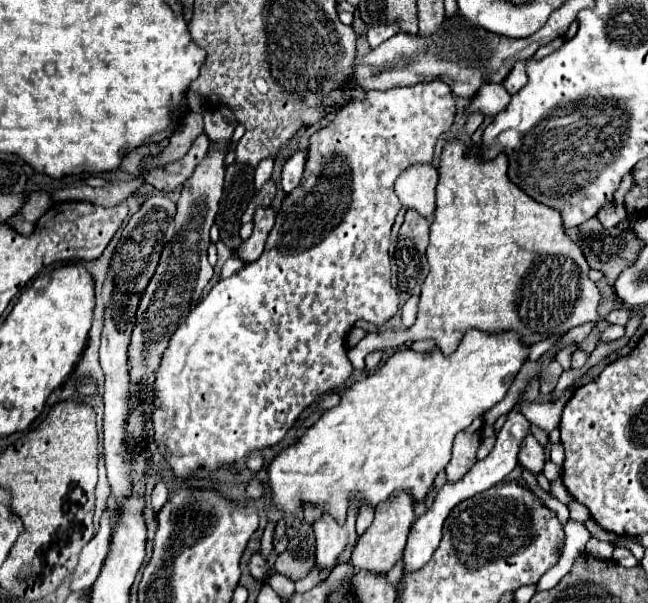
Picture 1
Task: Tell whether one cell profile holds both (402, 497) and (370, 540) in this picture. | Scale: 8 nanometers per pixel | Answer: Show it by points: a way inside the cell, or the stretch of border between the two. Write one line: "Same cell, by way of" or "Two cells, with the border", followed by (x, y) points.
Same cell, by way of (391, 517)

